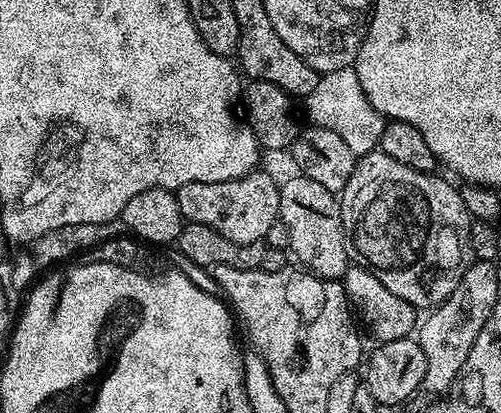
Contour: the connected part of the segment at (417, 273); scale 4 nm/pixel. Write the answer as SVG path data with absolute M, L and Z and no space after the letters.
M378 149L356 160L354 171L339 195L350 260L356 266L370 271L387 289L416 309L440 306L459 285L460 278L471 262L469 246L473 243L473 235L469 232L469 210L467 205L463 205L460 190L439 176L437 173L399 165L395 157L387 157Z

